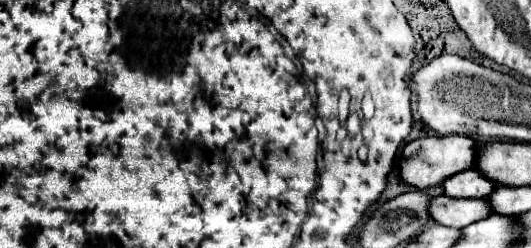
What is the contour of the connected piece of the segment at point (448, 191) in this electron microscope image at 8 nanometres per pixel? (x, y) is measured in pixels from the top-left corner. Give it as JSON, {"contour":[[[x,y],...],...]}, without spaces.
{"contour":[[[466,169],[444,181],[444,195],[456,197],[456,199],[466,199],[466,197],[484,199],[492,193],[494,187],[496,187],[496,183],[492,183],[490,179],[484,179],[484,175],[480,175],[480,171]]]}

